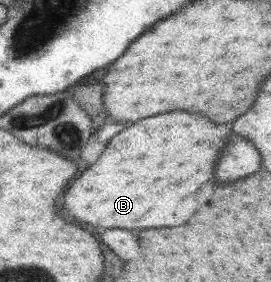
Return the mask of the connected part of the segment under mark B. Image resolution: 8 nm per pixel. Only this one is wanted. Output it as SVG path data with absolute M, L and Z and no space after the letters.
M185 112L157 114L133 122L129 128L117 132L105 146L103 154L79 178L75 178L63 194L63 208L75 220L99 228L173 228L181 226L197 208L195 190L213 174L219 148L225 144L229 130L211 124L207 118Z

